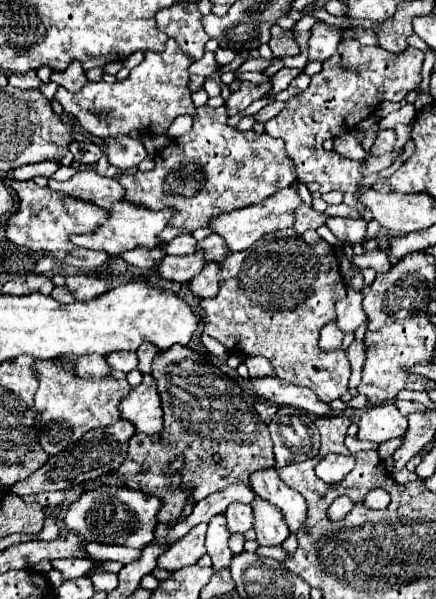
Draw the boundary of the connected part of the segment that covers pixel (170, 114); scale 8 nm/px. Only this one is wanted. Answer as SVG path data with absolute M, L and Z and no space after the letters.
M169 39L165 51L147 51L141 65L133 67L129 77L115 83L87 81L79 93L57 89L55 99L63 105L67 115L73 115L81 129L95 137L129 135L133 129L141 135L165 135L169 125L179 115L193 115L195 105L189 91L189 65L193 59Z

